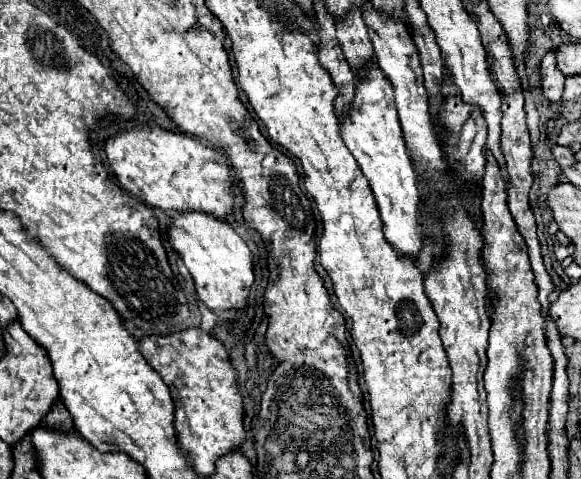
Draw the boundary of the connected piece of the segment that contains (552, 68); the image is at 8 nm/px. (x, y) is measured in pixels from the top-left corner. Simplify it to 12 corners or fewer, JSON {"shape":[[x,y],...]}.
{"shape":[[547,52],[541,66],[541,90],[551,102],[561,100],[565,76]]}

